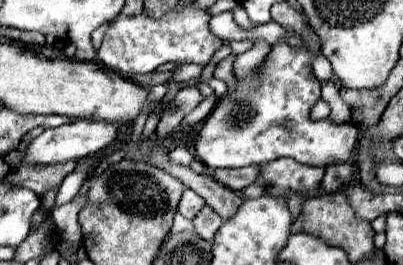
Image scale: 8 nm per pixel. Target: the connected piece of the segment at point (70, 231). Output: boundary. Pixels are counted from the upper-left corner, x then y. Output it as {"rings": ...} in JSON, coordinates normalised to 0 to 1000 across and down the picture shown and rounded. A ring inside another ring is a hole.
{"rings":[[[194,732],[179,762],[169,770],[154,770],[154,777],[139,777],[129,792],[129,830],[149,875],[154,898],[174,906],[189,936],[199,921],[199,898],[203,898],[203,875],[199,875],[199,845],[194,845],[194,800],[203,792],[203,777],[213,770],[213,732]]]}

